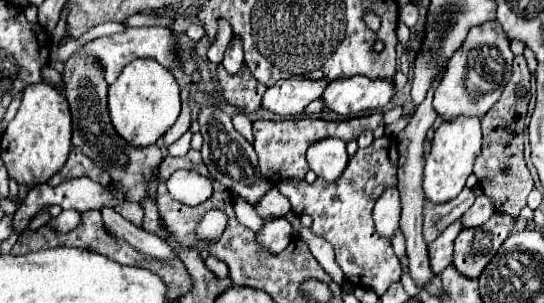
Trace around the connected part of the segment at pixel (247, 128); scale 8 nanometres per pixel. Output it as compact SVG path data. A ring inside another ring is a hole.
M237 111L237 113L235 113L235 117L233 117L233 127L235 127L247 141L253 141L251 121L249 121L249 117L247 117L243 111Z

